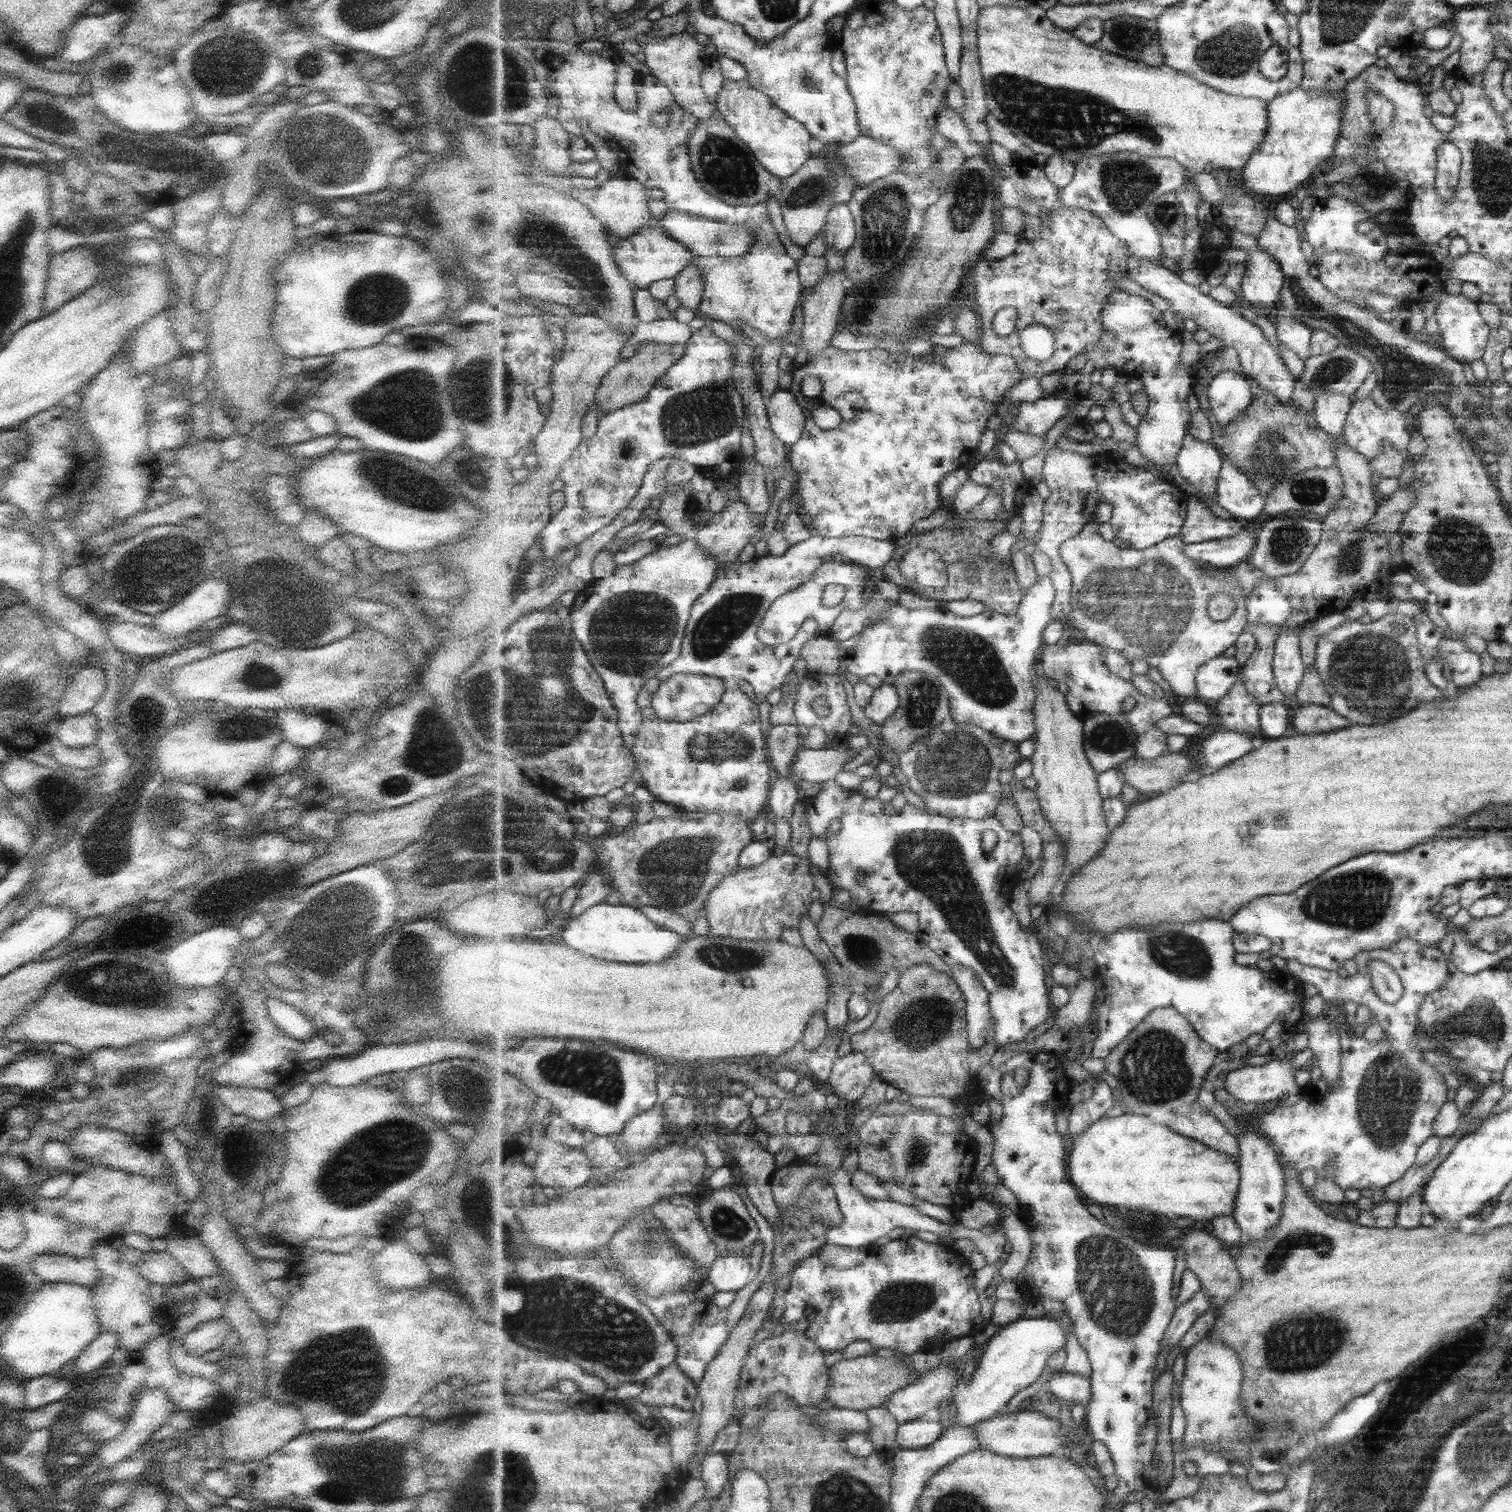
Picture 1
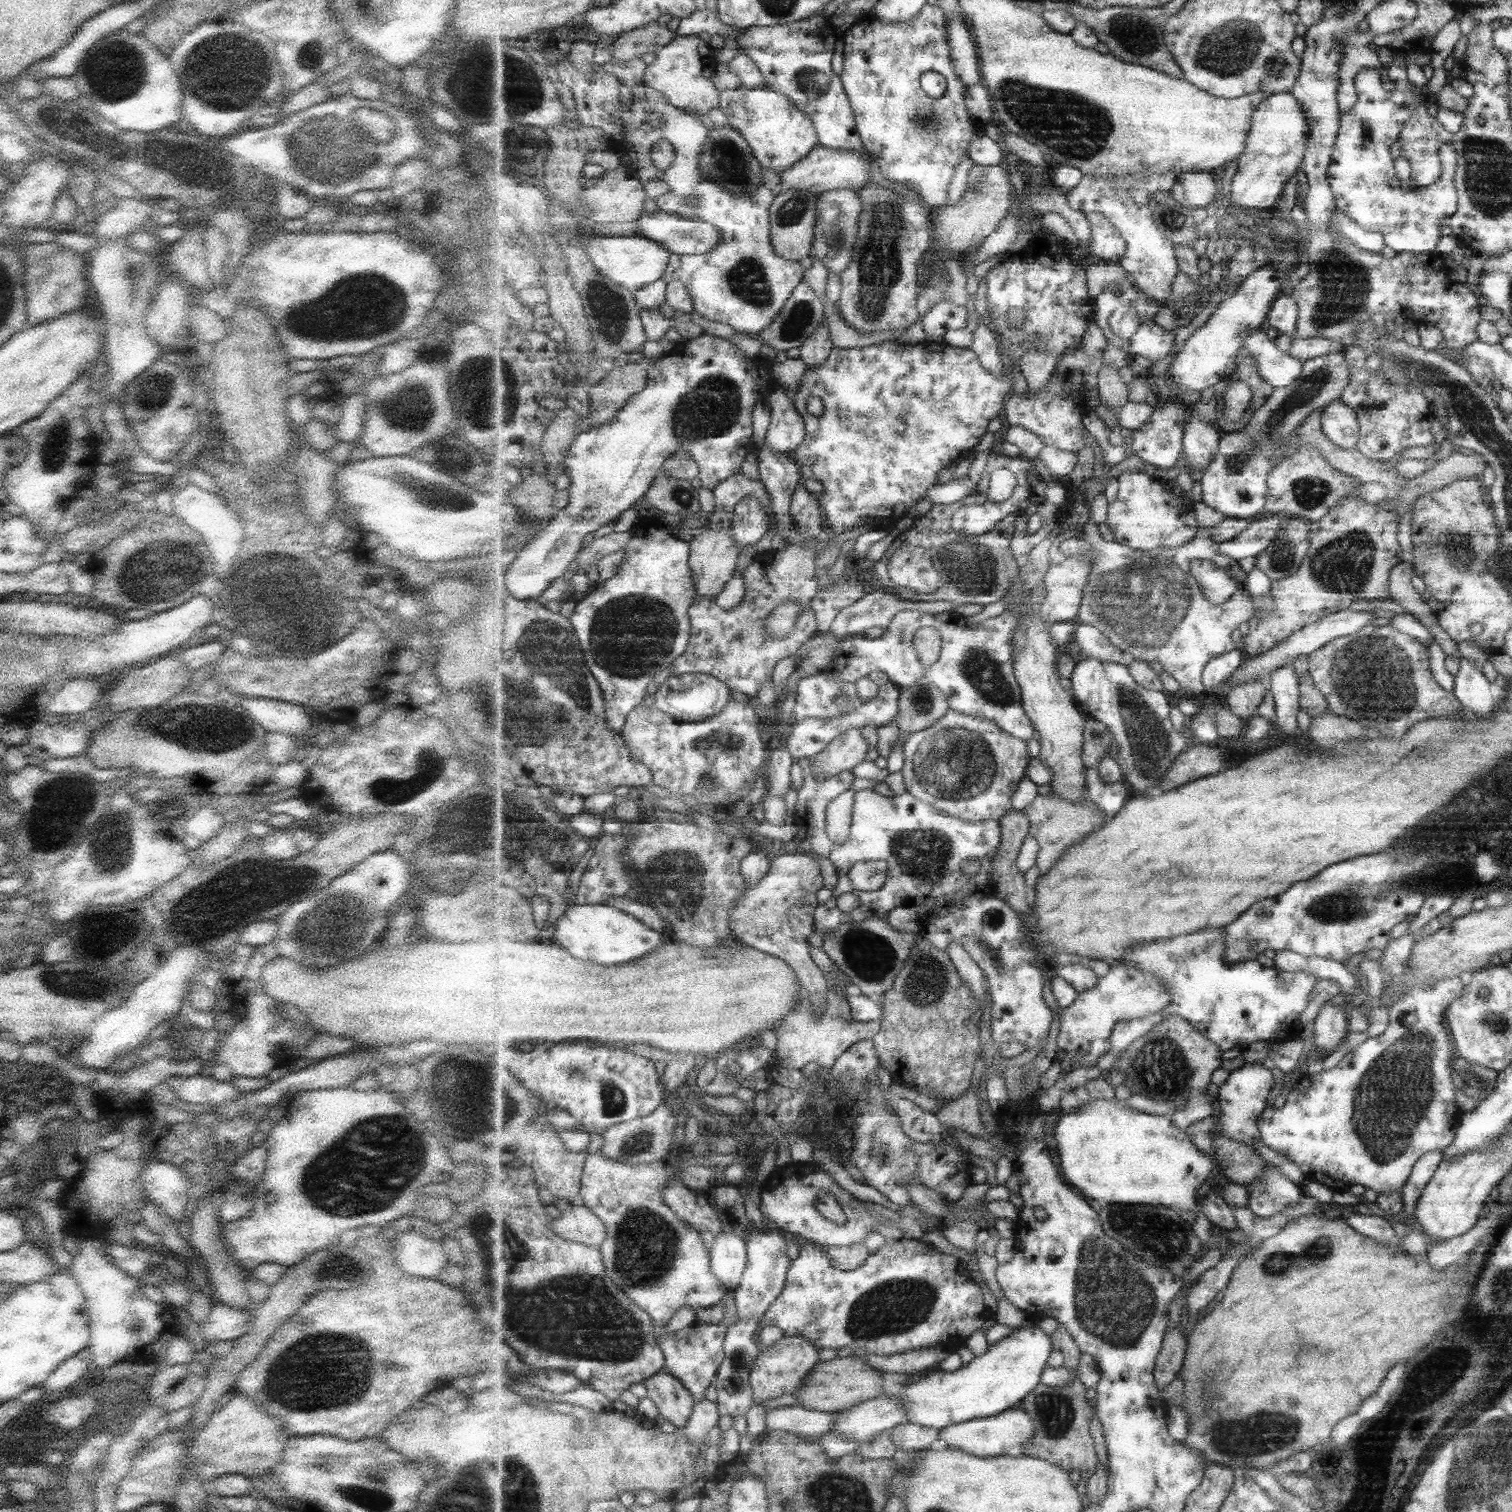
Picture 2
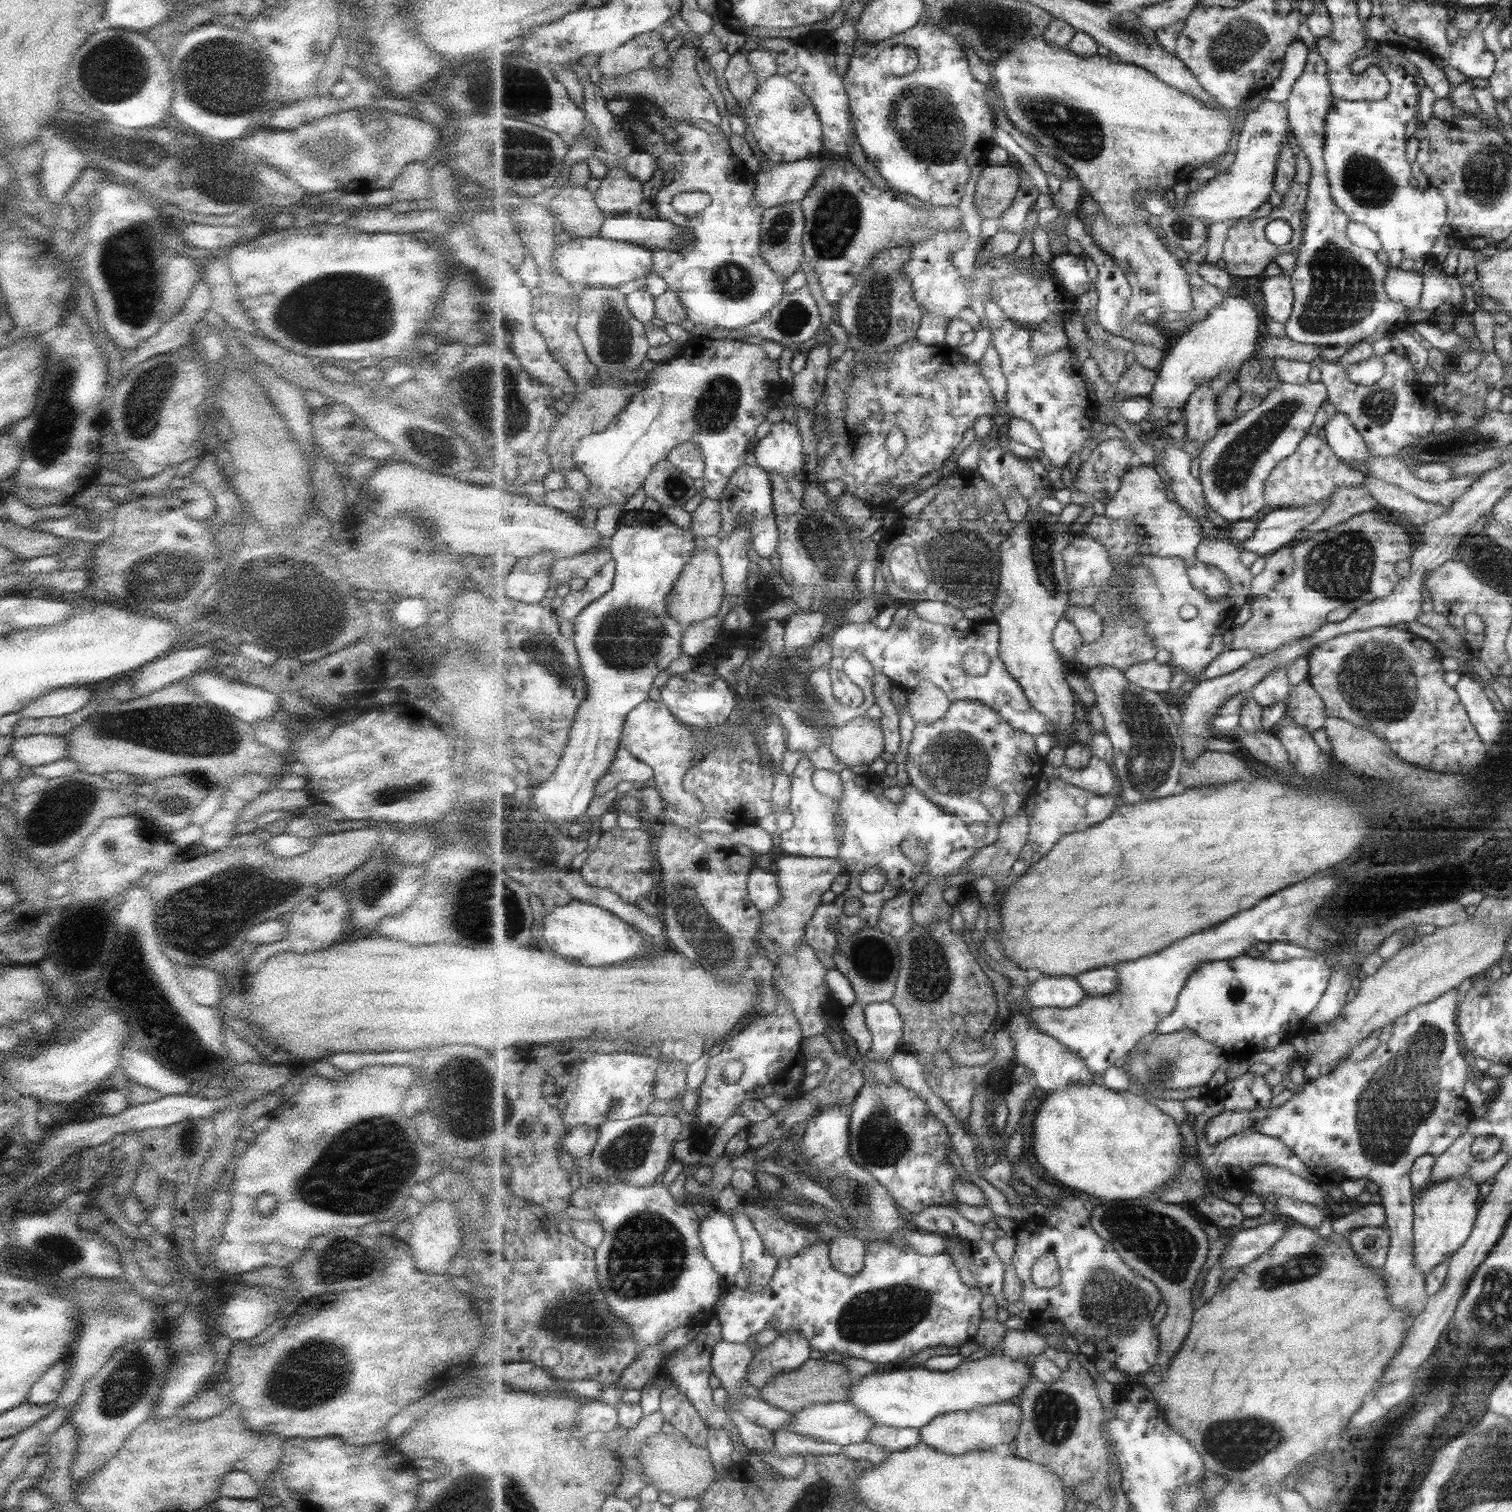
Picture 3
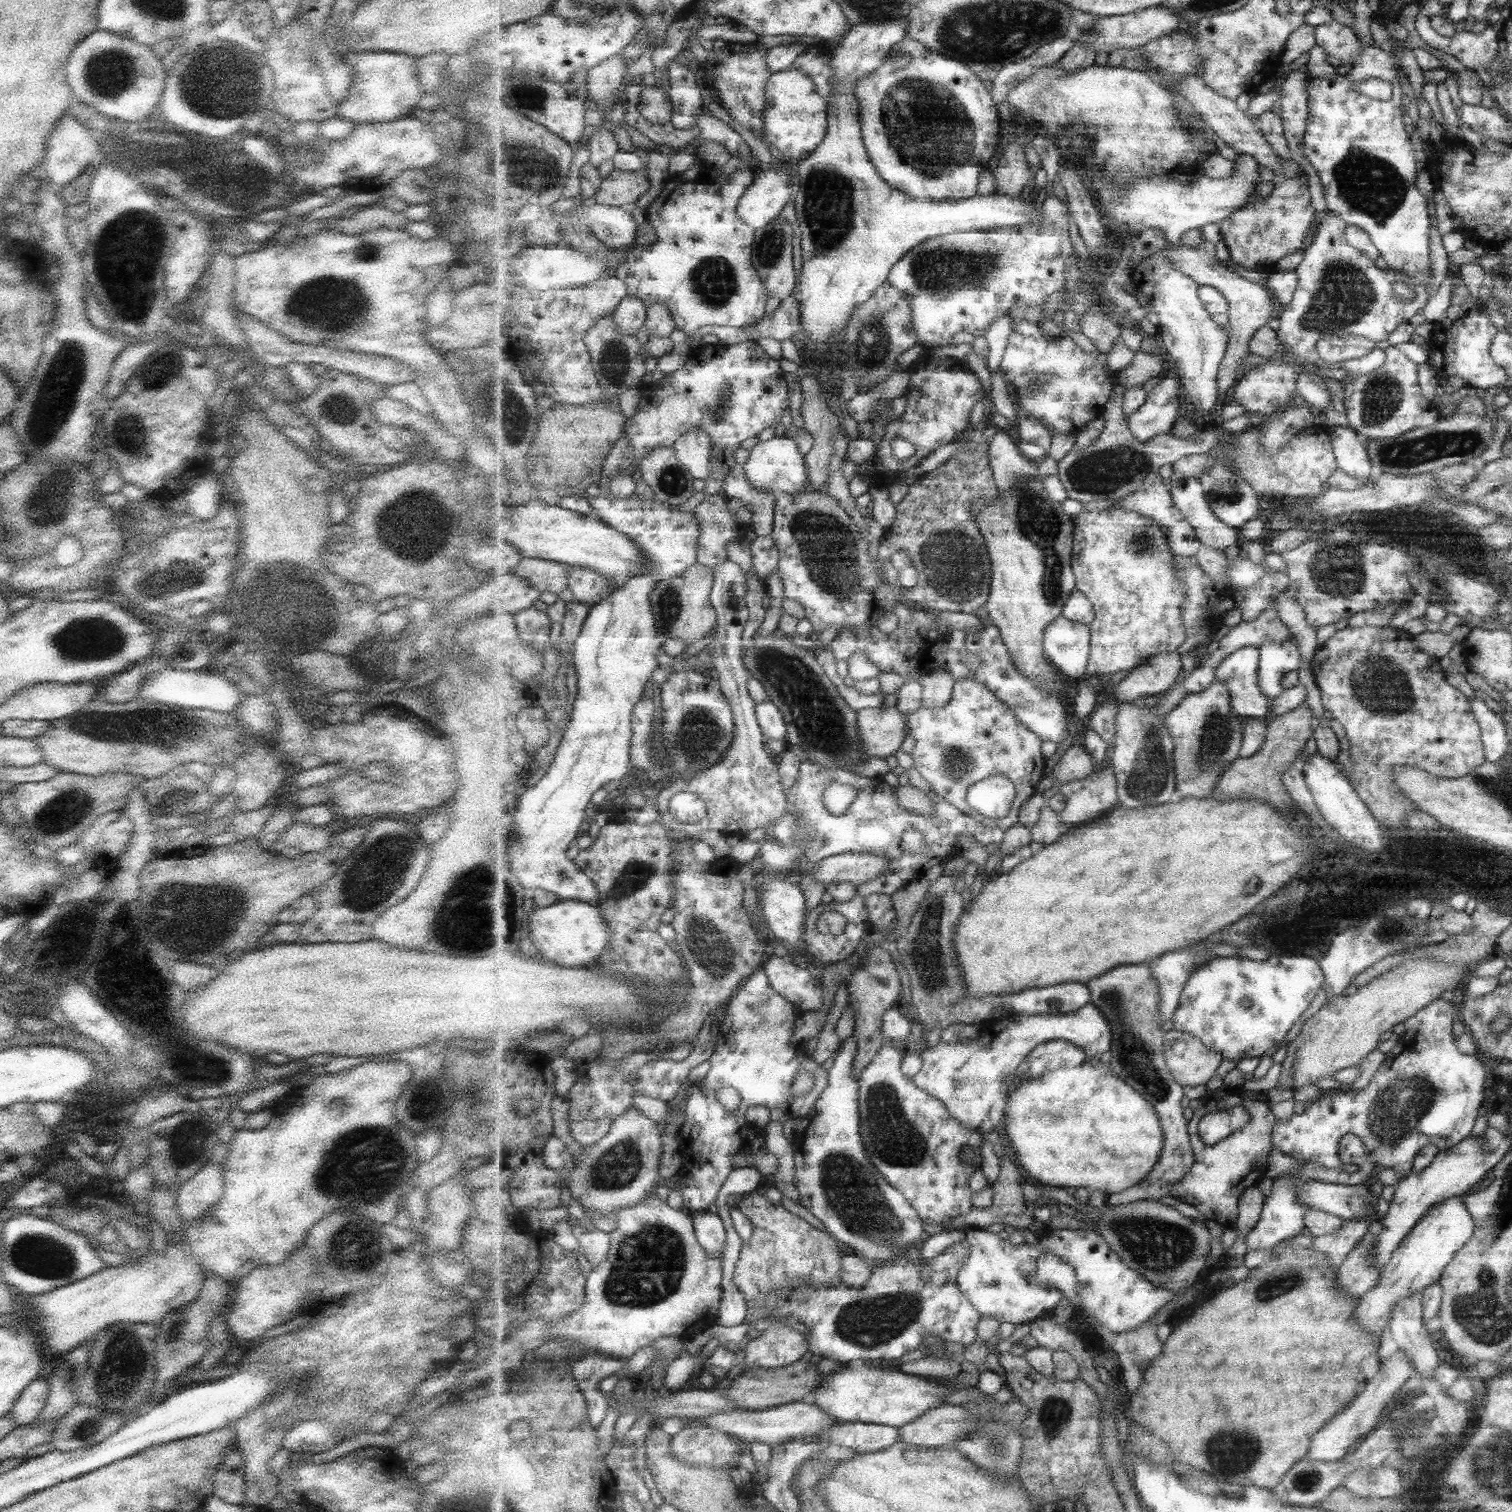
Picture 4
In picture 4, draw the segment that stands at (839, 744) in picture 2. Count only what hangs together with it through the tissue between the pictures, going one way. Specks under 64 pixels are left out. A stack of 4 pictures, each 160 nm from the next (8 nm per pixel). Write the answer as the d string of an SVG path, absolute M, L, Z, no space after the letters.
M896 707L864 708L858 711L864 756L884 759L901 748L908 732L906 717Z

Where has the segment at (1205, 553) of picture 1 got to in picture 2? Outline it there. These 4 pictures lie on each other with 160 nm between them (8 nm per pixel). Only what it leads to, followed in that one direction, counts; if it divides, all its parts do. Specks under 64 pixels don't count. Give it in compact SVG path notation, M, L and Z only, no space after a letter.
M1267 516L1259 517L1253 521L1241 534L1233 540L1218 543L1218 553L1233 560L1258 557L1281 532L1282 526L1289 517Z

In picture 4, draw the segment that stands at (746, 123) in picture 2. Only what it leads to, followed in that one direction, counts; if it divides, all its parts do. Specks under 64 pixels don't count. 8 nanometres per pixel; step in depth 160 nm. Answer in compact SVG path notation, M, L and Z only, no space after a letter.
M789 68L773 73L766 84L763 140L783 162L797 163L813 153L825 140L829 129L828 99L823 98L806 72Z

